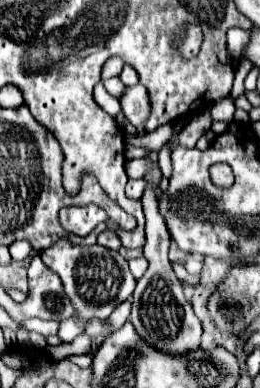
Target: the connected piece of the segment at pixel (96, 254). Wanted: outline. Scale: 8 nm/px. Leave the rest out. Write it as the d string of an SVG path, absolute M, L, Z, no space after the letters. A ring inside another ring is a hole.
M61 240L59 244L55 244L55 248L43 250L41 260L61 278L65 294L75 308L75 316L61 322L59 336L65 342L73 342L75 336L85 330L85 324L97 318L105 320L115 310L115 306L125 302L135 290L135 278L127 266L127 260L119 252L103 246L73 246L67 240Z

